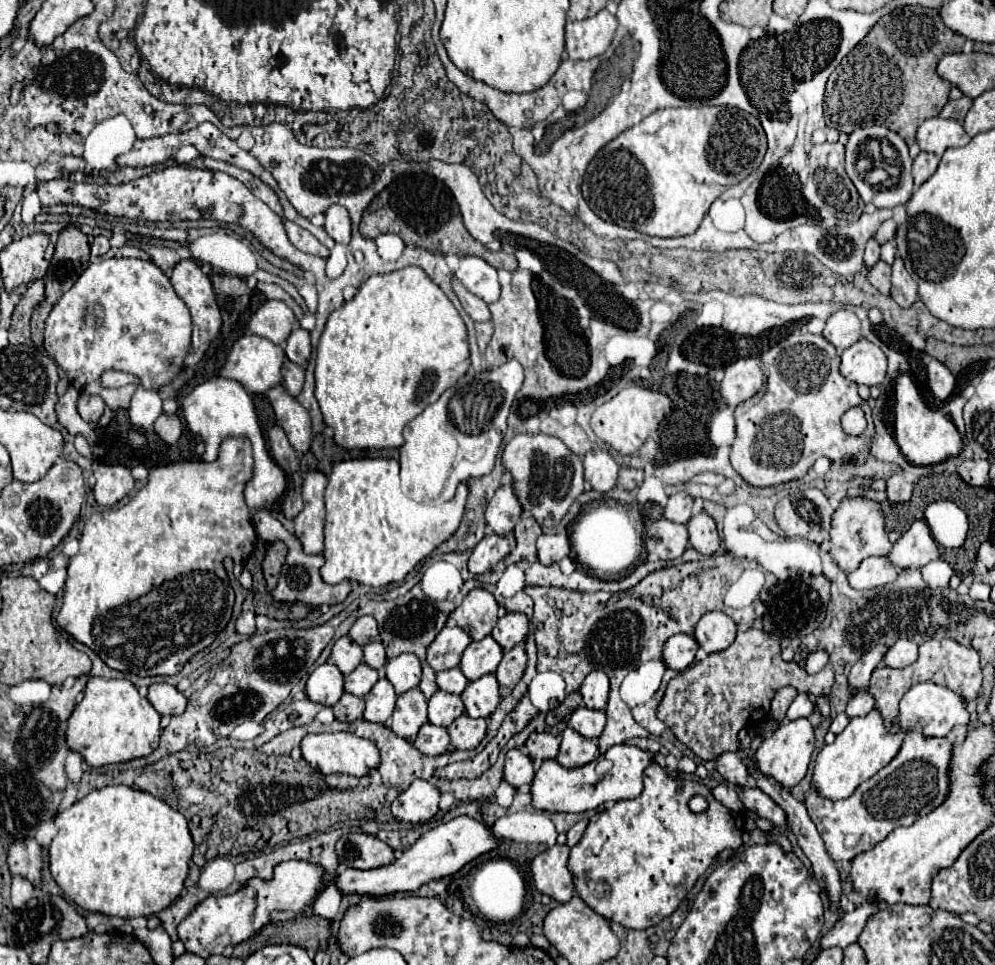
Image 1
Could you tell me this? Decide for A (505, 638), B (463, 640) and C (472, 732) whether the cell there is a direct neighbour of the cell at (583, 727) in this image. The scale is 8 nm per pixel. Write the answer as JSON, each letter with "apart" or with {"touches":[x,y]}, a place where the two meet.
{"A":"apart","B":"apart","C":"apart"}

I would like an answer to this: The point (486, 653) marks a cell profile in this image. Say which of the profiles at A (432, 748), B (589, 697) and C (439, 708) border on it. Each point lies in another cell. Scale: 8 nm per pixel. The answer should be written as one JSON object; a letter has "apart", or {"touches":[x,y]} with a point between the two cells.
{"A":"apart","B":"apart","C":"apart"}

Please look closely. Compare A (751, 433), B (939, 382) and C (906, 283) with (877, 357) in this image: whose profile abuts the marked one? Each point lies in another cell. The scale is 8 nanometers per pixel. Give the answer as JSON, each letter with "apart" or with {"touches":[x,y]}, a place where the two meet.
{"A":{"touches":[845,376]},"B":"apart","C":"apart"}

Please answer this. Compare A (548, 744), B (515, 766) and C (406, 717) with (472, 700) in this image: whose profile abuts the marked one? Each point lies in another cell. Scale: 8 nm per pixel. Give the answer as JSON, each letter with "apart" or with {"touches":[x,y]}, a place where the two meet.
{"A":"apart","B":"apart","C":"apart"}

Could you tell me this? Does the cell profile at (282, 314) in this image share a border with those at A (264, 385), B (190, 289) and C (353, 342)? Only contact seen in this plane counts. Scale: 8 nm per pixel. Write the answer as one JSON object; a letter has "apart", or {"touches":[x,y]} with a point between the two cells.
{"A":{"touches":[265,338]},"B":"apart","C":"apart"}

